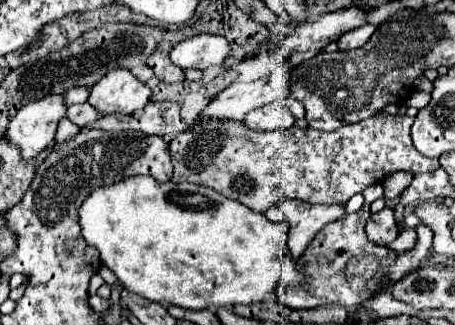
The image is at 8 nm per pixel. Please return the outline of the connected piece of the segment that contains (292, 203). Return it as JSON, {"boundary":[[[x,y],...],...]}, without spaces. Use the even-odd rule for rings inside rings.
{"boundary":[[[284,200],[268,208],[264,216],[272,222],[288,222],[288,248],[294,258],[298,258],[306,246],[312,242],[318,230],[322,230],[328,222],[336,222],[346,216],[346,206],[314,206],[302,200]]]}

